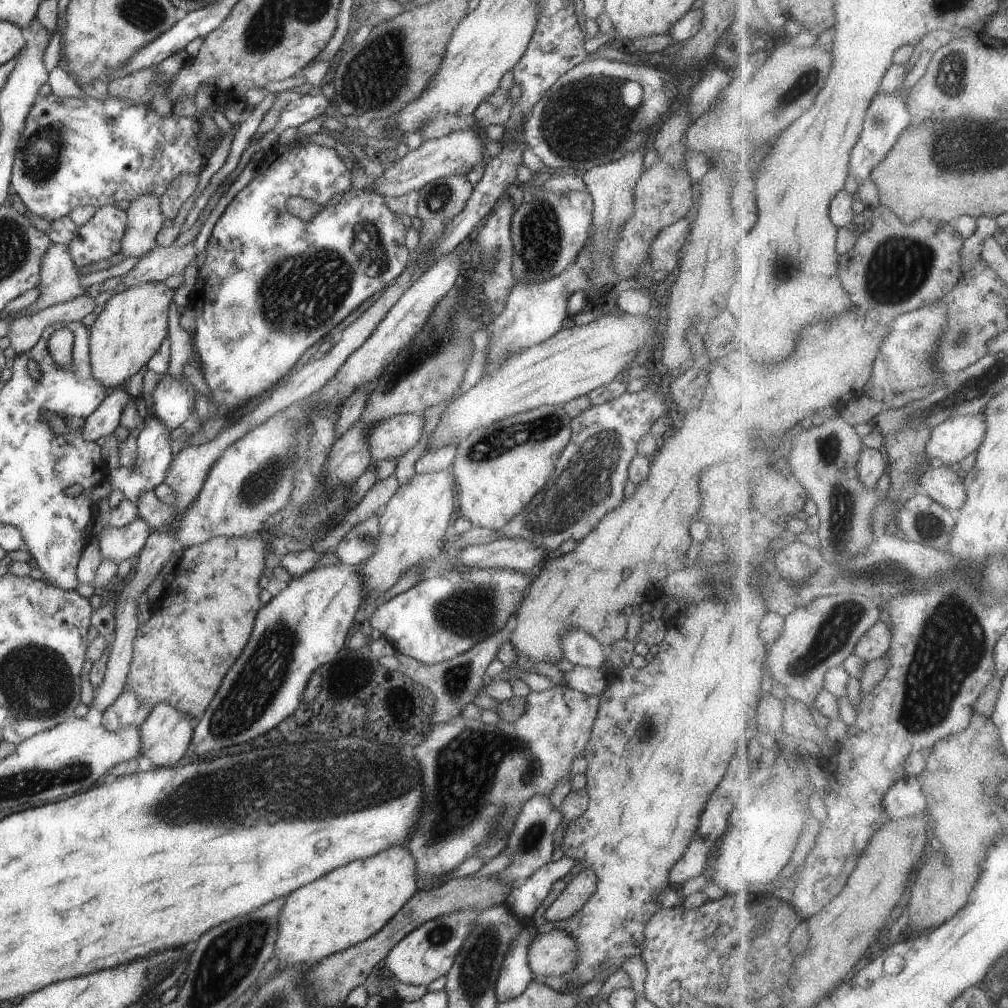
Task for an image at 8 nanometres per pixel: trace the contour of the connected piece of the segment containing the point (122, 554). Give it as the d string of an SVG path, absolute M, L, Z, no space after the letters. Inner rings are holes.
M140 518L123 527L104 526L102 536L98 539L99 554L103 560L108 559L119 565L144 548L150 533Z

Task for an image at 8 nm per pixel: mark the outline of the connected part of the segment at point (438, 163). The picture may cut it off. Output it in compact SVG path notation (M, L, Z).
M478 123L442 138L425 141L416 150L408 151L397 163L387 164L385 172L374 182L370 182L366 189L378 191L384 198L401 197L408 191L421 190L429 183L444 177L467 175L484 162L484 145L489 141L484 129Z

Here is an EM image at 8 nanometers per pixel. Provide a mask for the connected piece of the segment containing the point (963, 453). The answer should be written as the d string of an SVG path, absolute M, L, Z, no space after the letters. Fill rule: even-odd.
M962 415L949 418L933 430L927 456L935 463L948 466L978 453L987 439L989 424L986 415Z

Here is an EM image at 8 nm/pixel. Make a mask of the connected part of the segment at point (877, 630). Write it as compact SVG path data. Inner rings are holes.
M881 620L860 641L855 654L868 662L876 662L886 657L892 650L894 635L893 628L886 621Z

